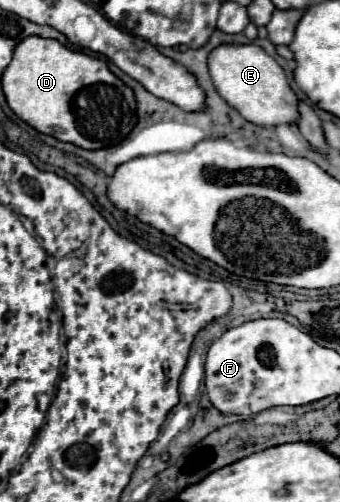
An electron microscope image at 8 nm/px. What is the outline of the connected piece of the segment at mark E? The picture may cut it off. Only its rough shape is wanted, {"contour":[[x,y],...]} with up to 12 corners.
{"contour":[[219,44],[211,80],[259,126],[293,124],[297,96],[255,44]]}

